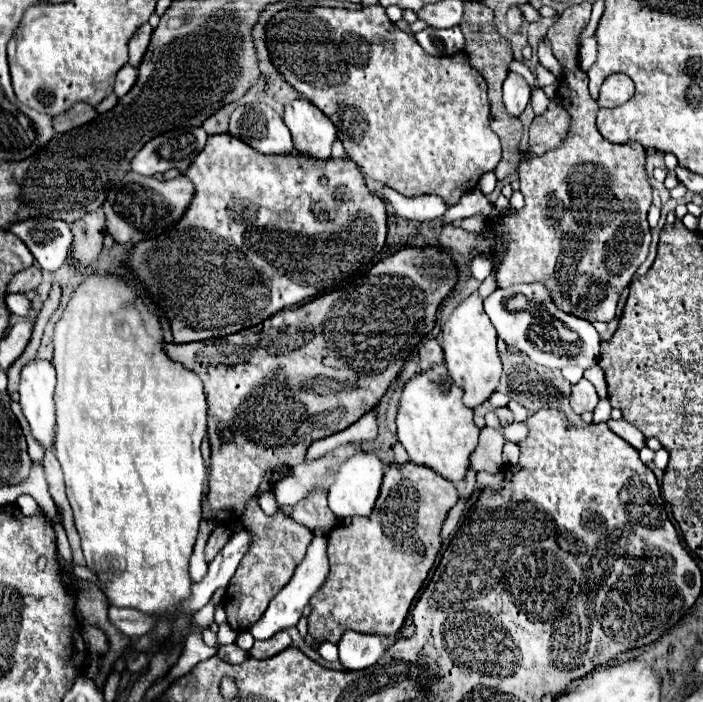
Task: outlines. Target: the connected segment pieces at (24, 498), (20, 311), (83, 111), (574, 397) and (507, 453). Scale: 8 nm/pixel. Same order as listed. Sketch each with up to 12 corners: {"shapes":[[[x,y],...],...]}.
{"shapes":[[[21,494],[17,504],[23,514],[35,514],[39,504],[31,496]],[[9,294],[7,306],[13,314],[25,318],[31,300],[25,294]],[[75,104],[67,114],[53,118],[55,132],[87,124],[95,116],[93,106]],[[585,378],[571,386],[571,408],[593,412],[599,396]],[[507,442],[503,447],[505,465],[517,465],[520,450],[516,443]]]}

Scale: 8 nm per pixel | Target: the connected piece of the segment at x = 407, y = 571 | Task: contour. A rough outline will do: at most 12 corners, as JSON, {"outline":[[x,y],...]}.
{"outline":[[391,464],[367,518],[329,534],[309,636],[395,636],[457,488]]}

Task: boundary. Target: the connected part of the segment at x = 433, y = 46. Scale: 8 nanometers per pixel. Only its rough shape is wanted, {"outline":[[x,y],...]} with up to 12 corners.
{"outline":[[459,26],[425,28],[415,34],[431,56],[451,56],[465,48]]}

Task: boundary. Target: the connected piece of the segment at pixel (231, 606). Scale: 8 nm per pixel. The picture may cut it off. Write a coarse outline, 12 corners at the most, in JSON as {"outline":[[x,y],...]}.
{"outline":[[281,510],[241,516],[253,544],[223,596],[243,632],[291,580],[313,538]]}

